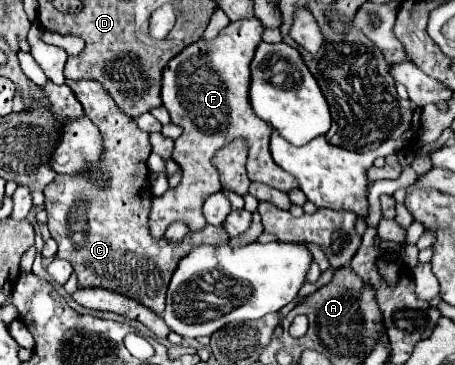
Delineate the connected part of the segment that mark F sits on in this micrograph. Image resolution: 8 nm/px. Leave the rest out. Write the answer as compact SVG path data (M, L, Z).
M256 17L232 21L214 41L196 41L166 65L162 81L162 101L172 115L172 123L184 129L182 135L176 139L172 152L172 159L182 170L182 178L176 189L166 191L152 201L150 229L154 237L164 235L172 221L186 221L190 229L204 229L206 219L202 215L202 205L212 193L218 193L220 189L218 171L210 163L210 159L218 149L238 137L250 141L250 181L270 185L284 193L298 189L296 177L280 169L272 159L272 125L256 117L250 105L250 63L256 53L256 45L262 43L262 35L264 25Z

